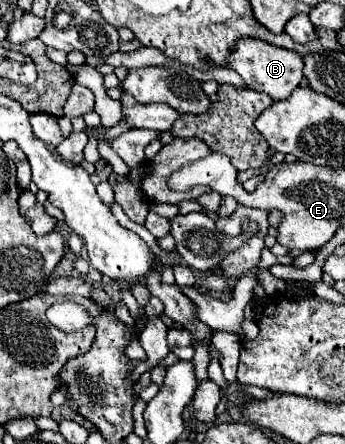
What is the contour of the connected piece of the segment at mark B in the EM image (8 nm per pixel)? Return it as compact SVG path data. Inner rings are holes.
M241 39L235 45L235 51L227 59L227 67L235 69L243 81L247 83L249 89L267 93L273 101L283 101L289 99L293 89L299 87L303 79L303 59L295 51L279 49L275 45L263 43L259 39Z

